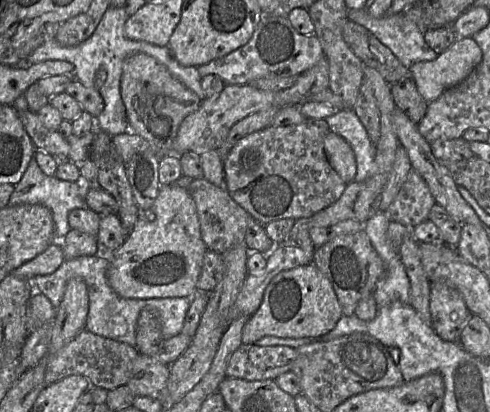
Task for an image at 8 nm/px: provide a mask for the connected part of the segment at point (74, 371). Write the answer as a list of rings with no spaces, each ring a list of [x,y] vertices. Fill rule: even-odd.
[[[82,330],[69,344],[54,354],[47,353],[45,385],[48,386],[71,375],[86,377],[91,385],[113,390],[127,384],[132,376],[135,359],[139,352],[127,343]]]

